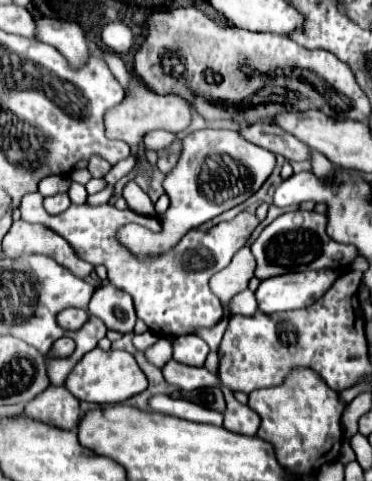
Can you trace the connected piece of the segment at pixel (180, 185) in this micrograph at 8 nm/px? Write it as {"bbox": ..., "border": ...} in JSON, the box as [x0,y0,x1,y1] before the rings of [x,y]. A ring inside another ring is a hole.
{"bbox":[119,130,275,260],"border":[[[197,130],[183,138],[183,150],[177,166],[167,174],[163,188],[171,198],[171,206],[159,216],[161,232],[153,234],[137,224],[129,224],[119,230],[119,240],[141,260],[153,258],[165,252],[181,240],[189,230],[203,222],[243,204],[251,198],[275,168],[275,154],[249,144],[235,130]]]}

